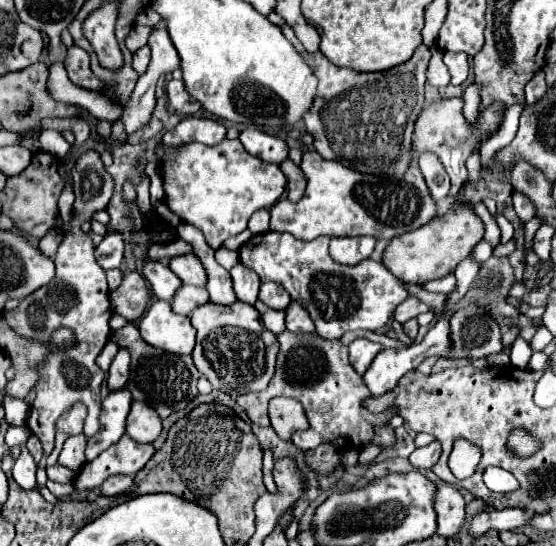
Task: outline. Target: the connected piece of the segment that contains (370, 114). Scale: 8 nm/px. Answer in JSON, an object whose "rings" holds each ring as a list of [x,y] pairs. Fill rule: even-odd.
{"rings":[[[300,43],[294,47],[318,77],[314,105],[304,115],[304,123],[308,133],[314,137],[316,151],[324,159],[338,161],[360,173],[406,171],[412,161],[414,125],[424,105],[430,49],[420,45],[410,61],[382,73],[354,73],[330,63],[320,51],[308,53]]]}

